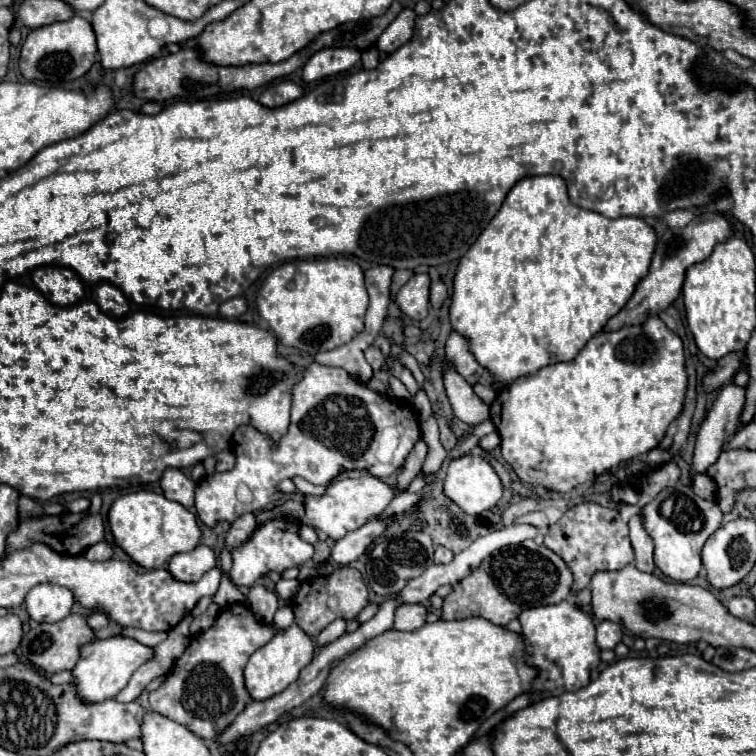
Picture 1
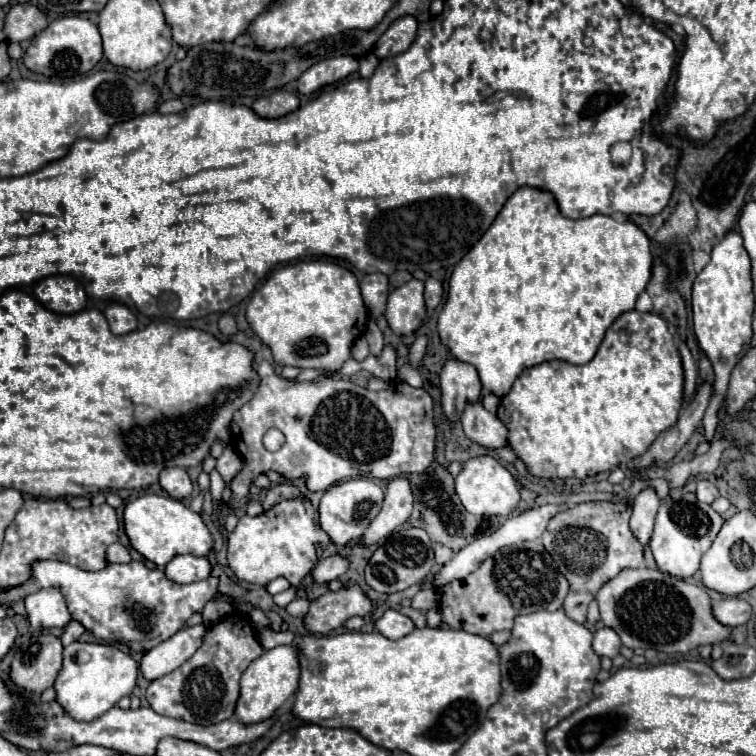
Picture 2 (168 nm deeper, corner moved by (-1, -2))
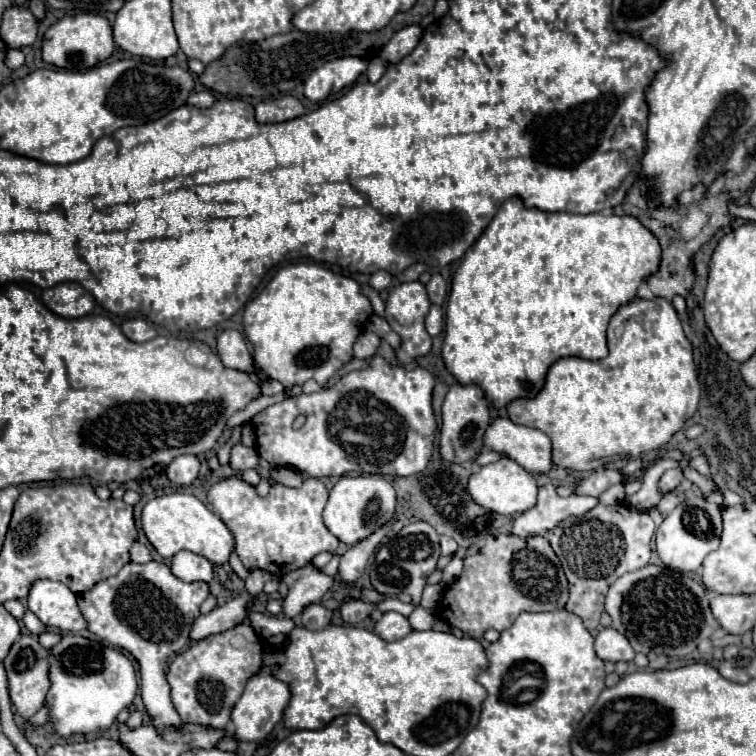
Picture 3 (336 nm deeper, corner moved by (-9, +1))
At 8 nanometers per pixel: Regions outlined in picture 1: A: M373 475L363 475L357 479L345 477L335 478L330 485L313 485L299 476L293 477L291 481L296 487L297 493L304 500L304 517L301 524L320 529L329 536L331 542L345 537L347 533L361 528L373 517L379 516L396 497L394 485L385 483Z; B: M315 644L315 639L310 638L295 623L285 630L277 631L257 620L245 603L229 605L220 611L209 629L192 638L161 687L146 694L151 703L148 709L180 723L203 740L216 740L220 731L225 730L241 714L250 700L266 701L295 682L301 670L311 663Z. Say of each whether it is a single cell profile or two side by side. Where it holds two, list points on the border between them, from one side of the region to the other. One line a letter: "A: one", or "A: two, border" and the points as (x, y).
A: two, border (328, 485), (321, 494), (305, 493), (302, 496)
B: two, border (276, 630), (272, 637), (248, 659), (243, 669), (243, 682), (250, 699)

